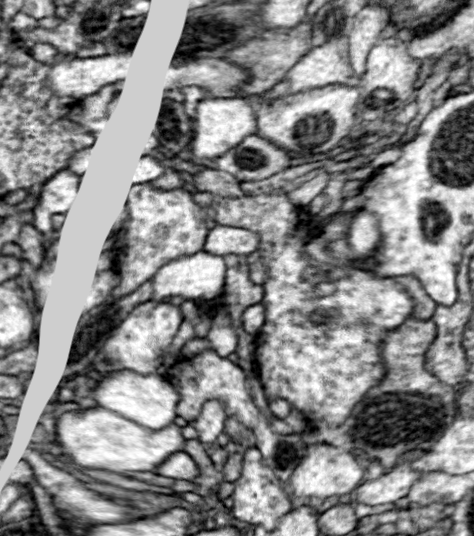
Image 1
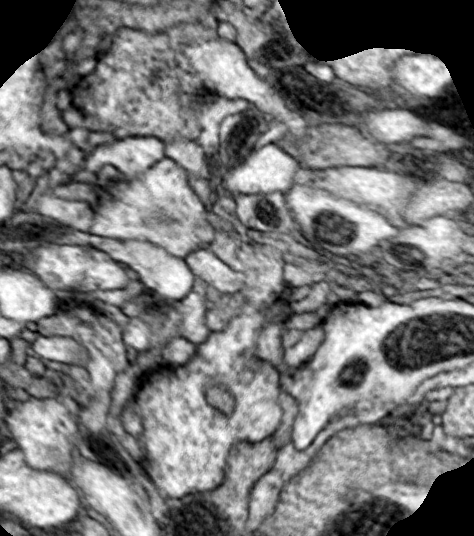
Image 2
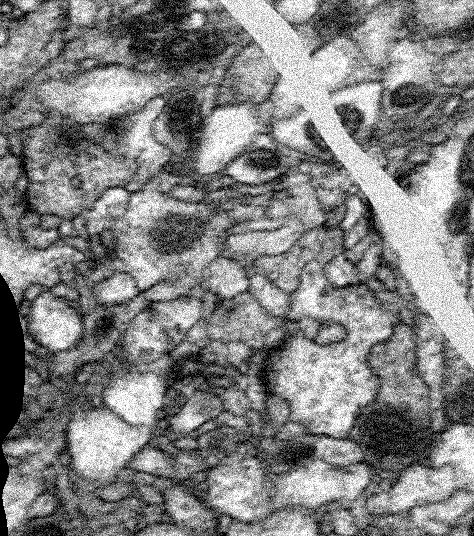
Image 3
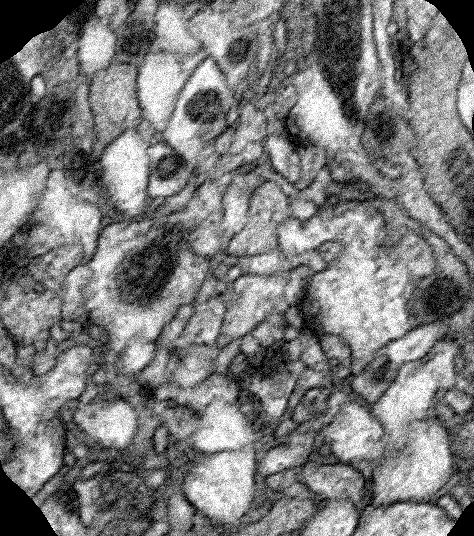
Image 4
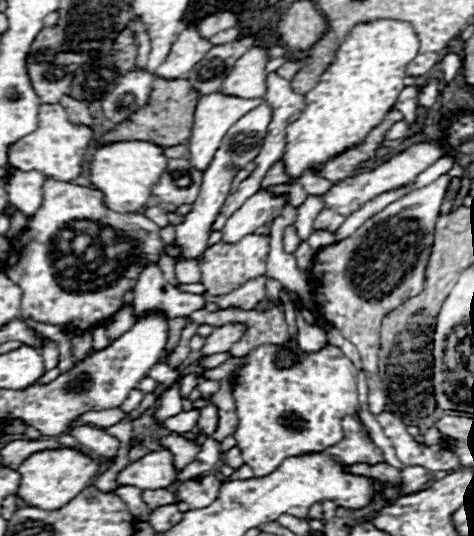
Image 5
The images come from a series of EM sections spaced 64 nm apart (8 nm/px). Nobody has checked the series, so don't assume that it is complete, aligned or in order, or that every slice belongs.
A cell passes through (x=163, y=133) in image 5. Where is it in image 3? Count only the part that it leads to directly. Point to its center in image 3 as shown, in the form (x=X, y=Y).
(x=248, y=83)

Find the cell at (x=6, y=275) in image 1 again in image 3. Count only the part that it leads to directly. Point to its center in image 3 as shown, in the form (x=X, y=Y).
(x=31, y=294)

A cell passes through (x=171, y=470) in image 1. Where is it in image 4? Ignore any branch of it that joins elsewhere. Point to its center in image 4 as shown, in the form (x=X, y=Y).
(x=277, y=460)

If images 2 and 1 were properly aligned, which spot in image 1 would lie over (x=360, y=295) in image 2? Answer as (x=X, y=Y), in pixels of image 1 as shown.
(x=374, y=163)

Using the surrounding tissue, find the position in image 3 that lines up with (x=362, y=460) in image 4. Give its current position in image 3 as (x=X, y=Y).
(x=228, y=514)

